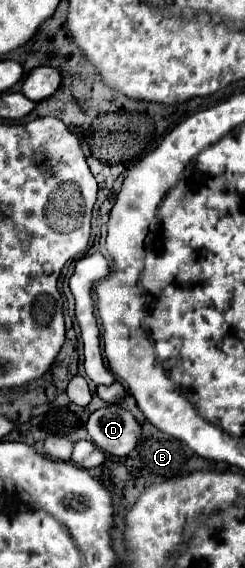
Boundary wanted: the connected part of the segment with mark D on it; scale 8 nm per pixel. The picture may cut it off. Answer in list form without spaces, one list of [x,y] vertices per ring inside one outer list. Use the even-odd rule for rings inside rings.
[[[111,404],[107,408],[95,410],[87,420],[87,432],[97,448],[107,454],[127,456],[141,438],[141,424],[135,416],[121,408],[119,404]]]

